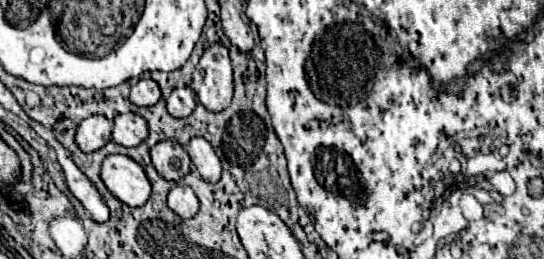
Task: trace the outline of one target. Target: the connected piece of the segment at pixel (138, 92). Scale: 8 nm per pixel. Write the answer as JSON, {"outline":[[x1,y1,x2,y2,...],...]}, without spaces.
{"outline":[[140,78,130,90,130,102,134,102,136,106,152,106,160,98,160,88,152,78]]}

